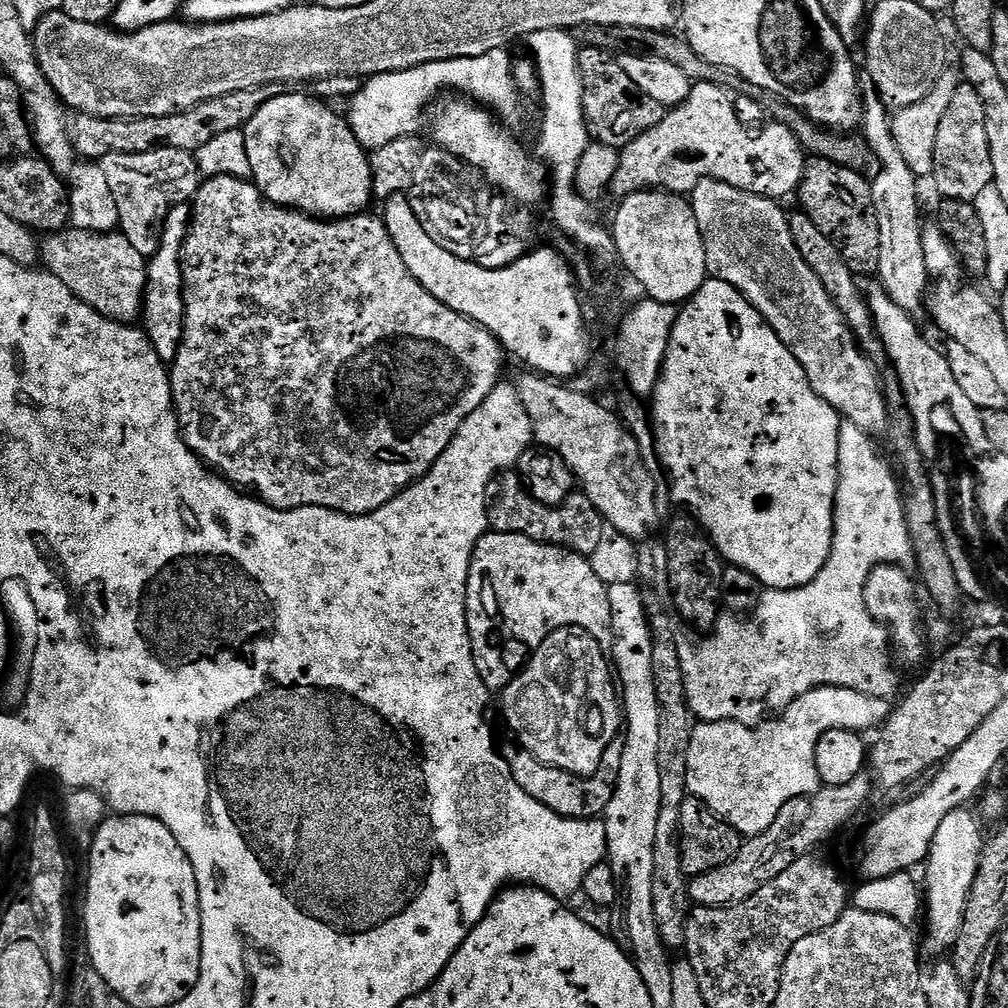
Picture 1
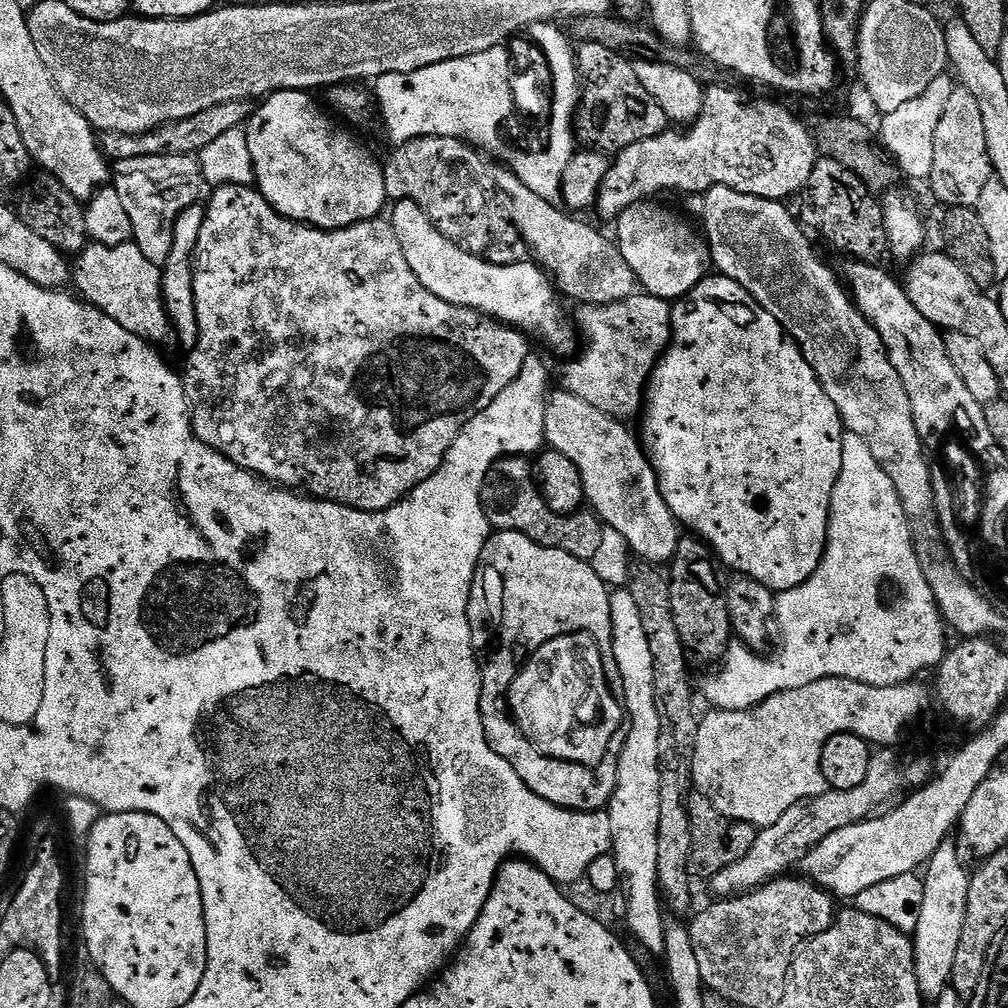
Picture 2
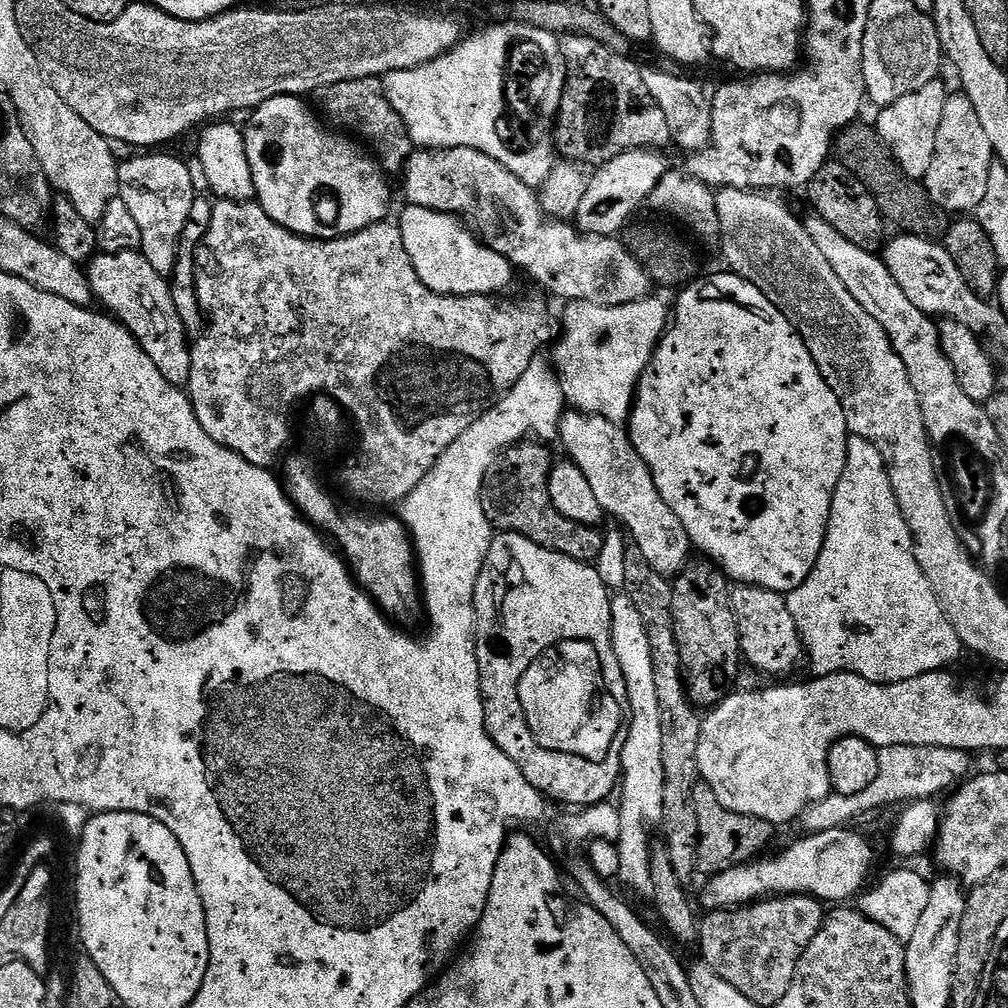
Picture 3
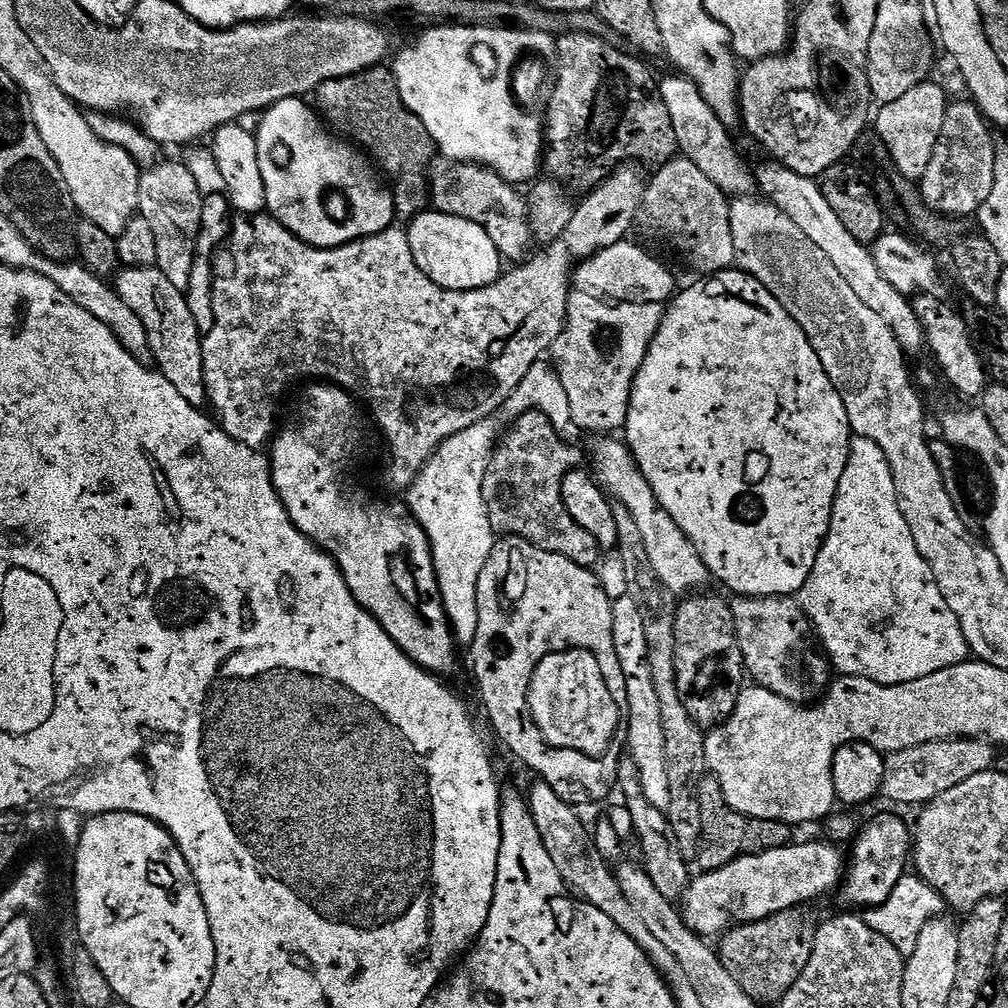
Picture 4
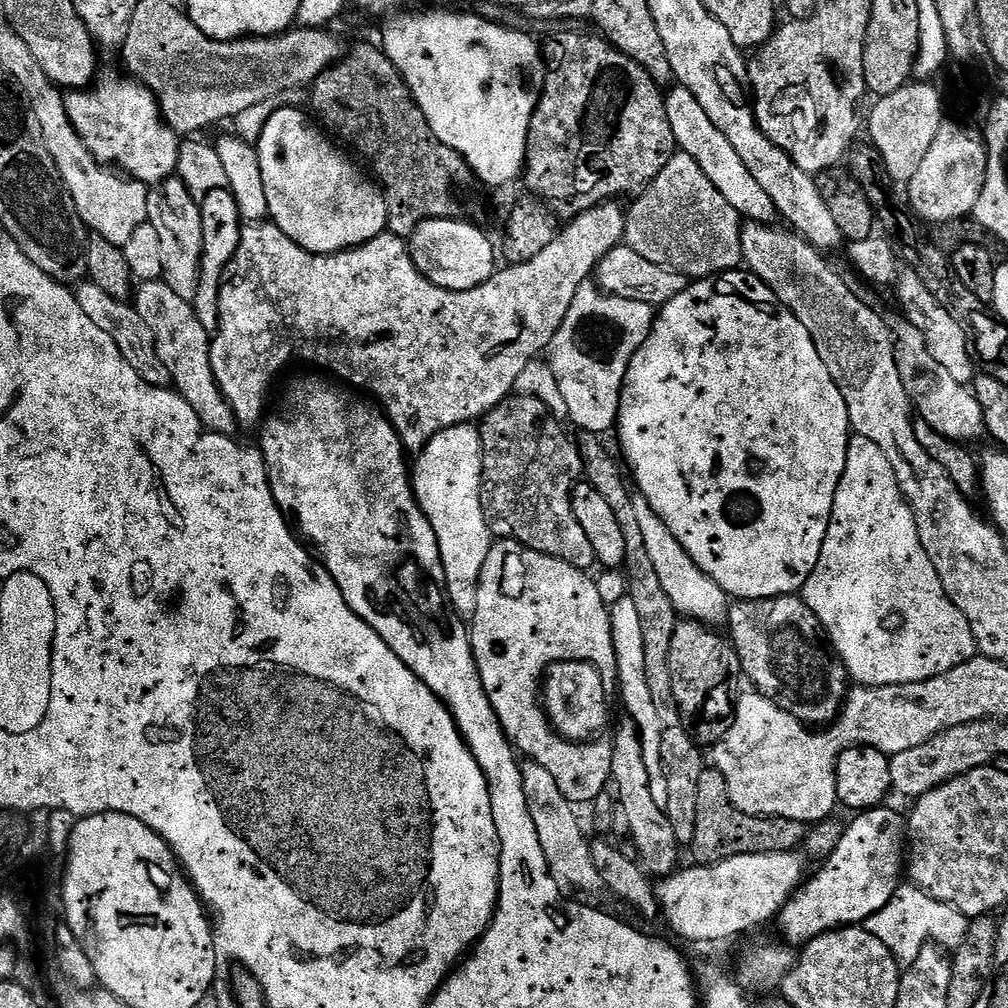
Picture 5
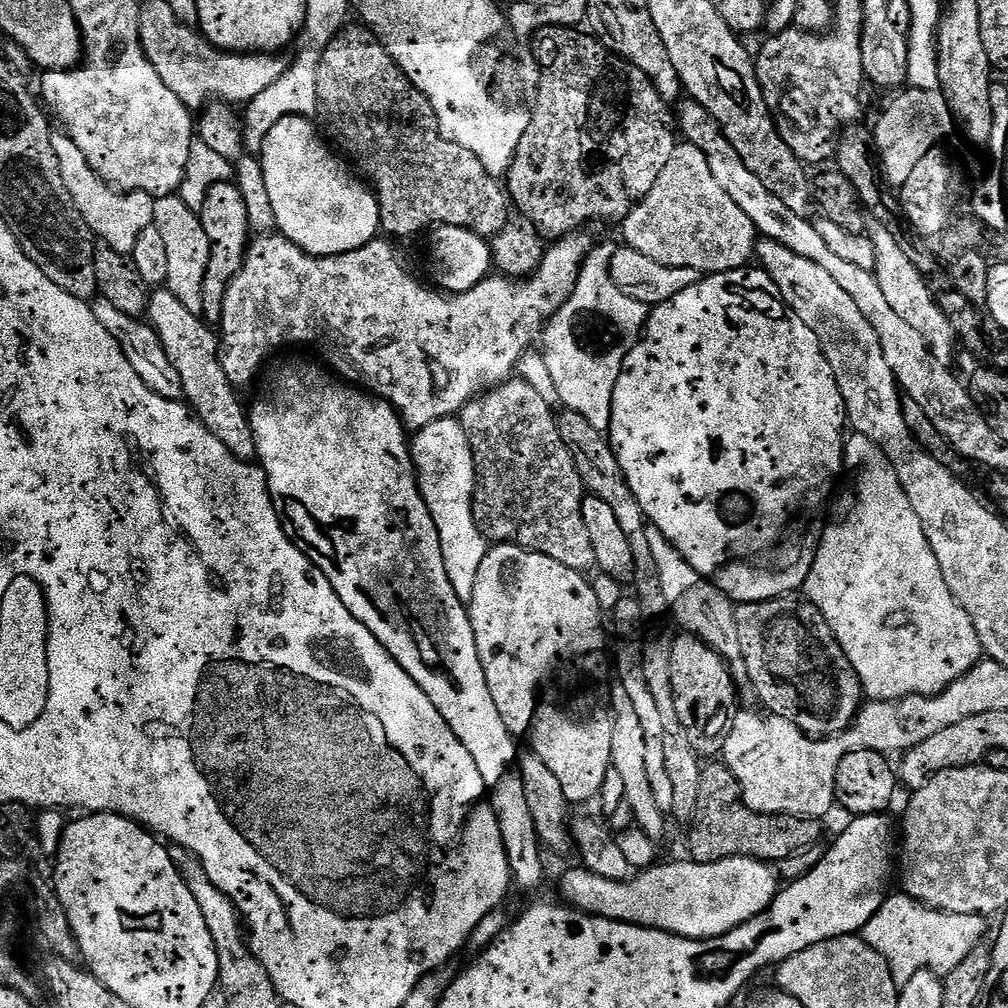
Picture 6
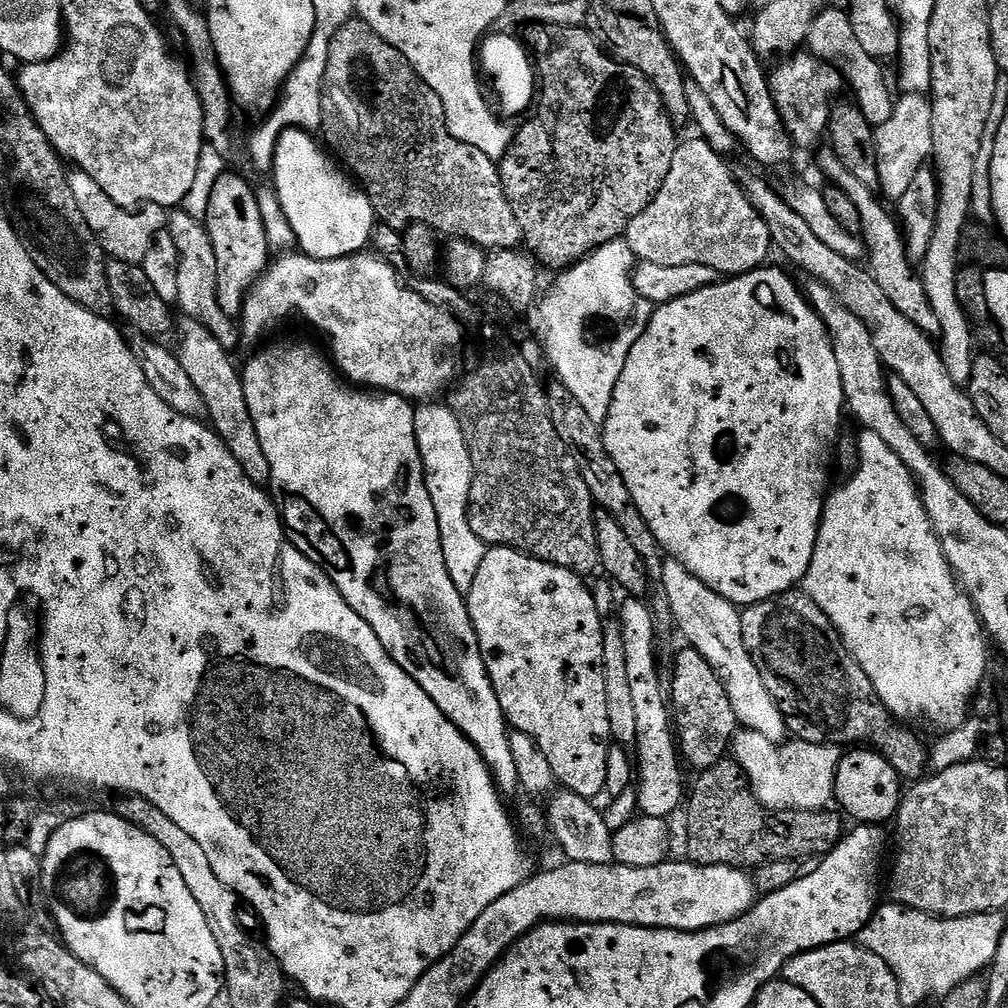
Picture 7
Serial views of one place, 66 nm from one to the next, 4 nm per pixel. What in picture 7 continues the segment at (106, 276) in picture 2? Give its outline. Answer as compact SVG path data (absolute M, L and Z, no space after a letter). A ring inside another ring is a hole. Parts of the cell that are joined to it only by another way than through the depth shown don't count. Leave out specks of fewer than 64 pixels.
M184 318L181 321L181 324L180 321L178 324L178 336L180 332L178 355L182 362L182 370L186 370L190 382L194 382L194 390L198 390L198 394L202 396L207 419L212 419L210 421L211 427L220 437L220 441L228 447L230 454L234 454L234 462L238 462L238 466L242 466L246 478L250 478L258 485L267 485L269 483L270 462L266 462L266 453L262 450L262 442L258 442L258 430L254 430L254 418L250 418L250 410L246 406L244 382L238 368L232 365L232 360L228 357L231 356L229 349L223 348L218 340L210 334L208 328L199 324L197 320Z

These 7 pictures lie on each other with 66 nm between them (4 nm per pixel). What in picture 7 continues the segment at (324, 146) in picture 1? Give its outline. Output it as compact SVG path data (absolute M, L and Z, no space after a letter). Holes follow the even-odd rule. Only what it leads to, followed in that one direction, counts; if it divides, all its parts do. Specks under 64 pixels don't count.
M289 127L284 129L278 138L270 173L270 180L274 185L278 202L281 203L281 208L289 219L290 229L296 235L296 243L303 255L313 256L315 260L337 260L343 256L363 253L369 247L373 231L378 223L377 214L372 209L370 198L364 193L363 187L355 179L345 175L339 167L336 169L332 165L333 157L323 147L320 149L316 145L314 137L316 136L311 131Z

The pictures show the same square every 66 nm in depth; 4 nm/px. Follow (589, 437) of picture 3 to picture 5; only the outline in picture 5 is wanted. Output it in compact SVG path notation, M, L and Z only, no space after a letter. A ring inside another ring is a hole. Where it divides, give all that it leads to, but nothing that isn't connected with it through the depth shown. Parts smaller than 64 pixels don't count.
M637 495L635 502L634 511L638 516L639 525L642 526L642 538L646 541L651 564L655 567L655 573L658 574L662 588L666 590L667 597L673 603L674 610L681 617L699 620L700 623L709 626L727 625L730 598L724 593L722 586L718 586L718 582L714 582L714 578L706 575L694 562L694 558L686 554L682 542L678 542L678 538L670 534L666 522L662 522L662 518L654 514L644 496Z

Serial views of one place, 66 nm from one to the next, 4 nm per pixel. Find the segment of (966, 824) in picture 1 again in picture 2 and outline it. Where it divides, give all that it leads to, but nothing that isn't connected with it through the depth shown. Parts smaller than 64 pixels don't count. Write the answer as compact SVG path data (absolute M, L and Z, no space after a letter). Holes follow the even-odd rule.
M945 842L928 859L922 872L924 893L922 914L918 914L914 933L914 962L920 993L925 998L941 996L949 991L952 982L954 957L958 955L958 941L962 938L962 922L966 922L966 898L971 884L970 872L964 869L959 855L961 853L955 843Z

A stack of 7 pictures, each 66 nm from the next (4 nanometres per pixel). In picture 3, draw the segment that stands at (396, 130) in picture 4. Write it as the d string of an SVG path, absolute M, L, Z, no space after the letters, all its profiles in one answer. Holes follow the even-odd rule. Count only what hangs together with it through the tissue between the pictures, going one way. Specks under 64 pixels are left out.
M371 76L370 78L351 80L350 82L329 84L327 88L323 89L320 98L320 104L324 107L325 112L323 112L323 115L329 121L332 119L337 124L333 124L337 129L343 130L353 137L361 136L361 138L356 138L359 138L371 149L385 173L399 173L403 169L409 156L414 151L414 145L404 128L403 122L400 121L400 115L392 109L386 98L384 81L381 77Z

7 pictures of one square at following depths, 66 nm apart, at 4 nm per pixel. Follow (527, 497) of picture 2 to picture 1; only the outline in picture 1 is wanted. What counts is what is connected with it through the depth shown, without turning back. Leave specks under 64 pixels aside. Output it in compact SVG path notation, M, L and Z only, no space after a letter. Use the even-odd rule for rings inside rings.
M505 470L493 476L490 486L486 486L486 510L488 511L488 527L493 532L506 534L522 534L534 542L553 544L559 548L569 548L580 556L591 557L601 541L604 519L596 513L592 503L581 499L580 520L564 520L563 511L548 508L539 504L528 489L524 487L520 473L516 470Z

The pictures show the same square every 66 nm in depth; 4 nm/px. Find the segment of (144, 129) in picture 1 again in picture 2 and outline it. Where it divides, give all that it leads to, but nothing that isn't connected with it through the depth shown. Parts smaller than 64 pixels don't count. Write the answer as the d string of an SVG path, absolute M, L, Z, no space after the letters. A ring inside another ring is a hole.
M231 100L222 102L222 106L210 106L210 110L202 110L202 114L182 118L173 124L163 124L161 128L143 132L140 136L105 132L99 137L98 143L101 152L112 162L143 156L191 156L199 154L214 138L221 137L226 131L247 125L253 111L249 101Z

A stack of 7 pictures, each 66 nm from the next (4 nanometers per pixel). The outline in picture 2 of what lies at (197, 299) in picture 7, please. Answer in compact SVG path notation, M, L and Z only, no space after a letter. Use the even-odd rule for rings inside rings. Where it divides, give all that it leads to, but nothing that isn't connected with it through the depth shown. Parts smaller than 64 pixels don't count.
M143 156L118 160L114 164L114 186L130 218L132 240L157 266L164 266L168 255L174 252L172 235L176 220L200 197L202 175L199 159L191 156Z

